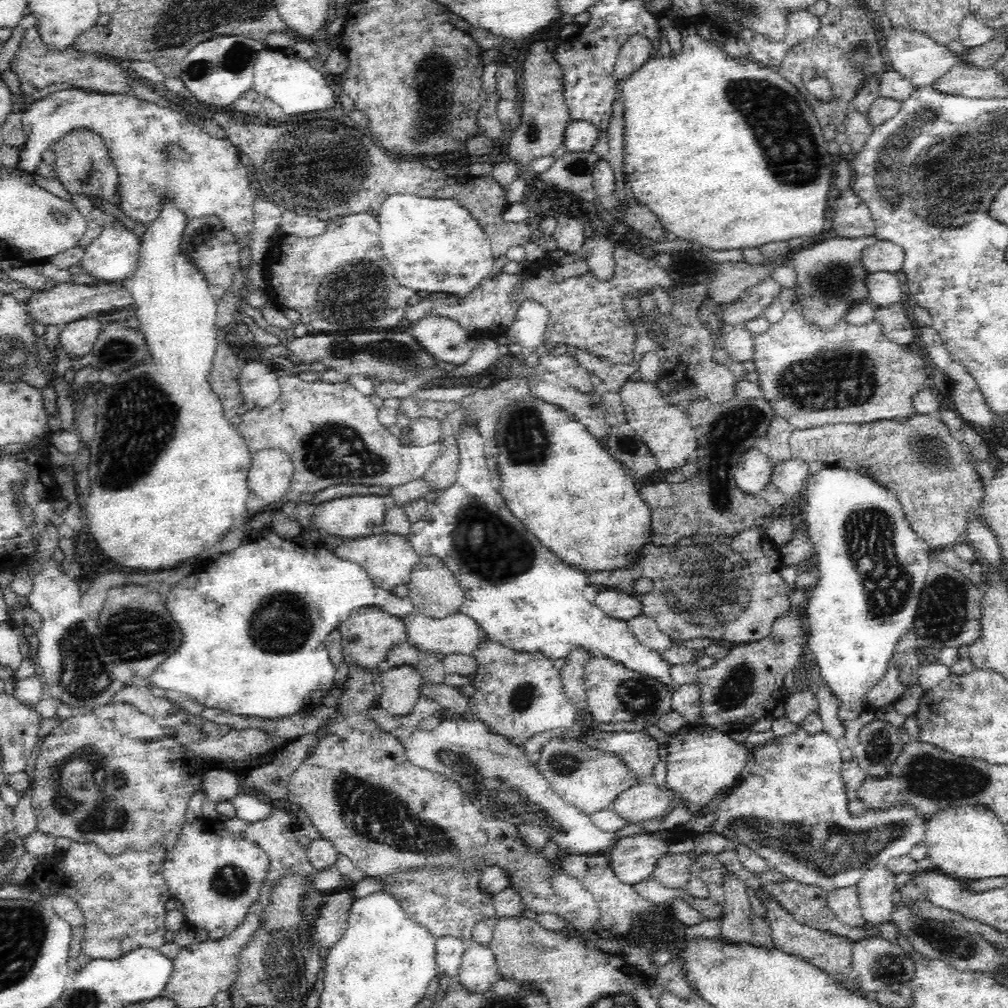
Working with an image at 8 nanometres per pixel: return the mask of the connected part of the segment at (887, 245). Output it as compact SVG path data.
M880 239L862 254L862 263L870 273L896 273L902 269L904 259L905 252L899 244Z

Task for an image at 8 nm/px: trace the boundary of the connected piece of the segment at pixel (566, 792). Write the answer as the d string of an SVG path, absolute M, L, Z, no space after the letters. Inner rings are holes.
M561 733L550 736L542 744L539 756L535 765L538 774L548 781L550 790L587 815L610 808L618 793L640 782L634 769L620 755L593 747L582 734L572 738Z

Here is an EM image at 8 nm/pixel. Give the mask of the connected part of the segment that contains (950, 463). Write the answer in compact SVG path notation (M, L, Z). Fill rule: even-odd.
M918 414L914 418L910 418L910 421L903 422L902 424L896 424L892 421L876 421L876 422L863 422L863 423L852 423L852 424L833 424L826 426L815 426L809 429L794 429L790 434L790 448L792 459L802 459L807 463L814 460L820 460L827 464L827 466L845 468L845 469L863 469L866 473L876 477L878 481L888 485L890 488L894 489L900 498L902 499L902 505L904 505L904 510L906 511L906 517L912 523L914 530L926 540L926 543L933 548L948 548L953 547L958 544L967 543L964 535L965 527L965 512L968 509L974 509L974 511L980 511L981 500L983 499L983 494L985 491L985 485L979 480L979 475L973 470L973 466L968 462L968 459L964 456L964 451L961 449L961 442L956 440L956 438L950 435L950 430L948 427L940 421L940 418L933 414Z

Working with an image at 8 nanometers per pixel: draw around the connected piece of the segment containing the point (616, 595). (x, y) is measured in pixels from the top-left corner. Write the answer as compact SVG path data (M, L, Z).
M603 588L596 596L594 604L617 620L630 621L643 615L644 601L636 594L628 594L621 590Z

